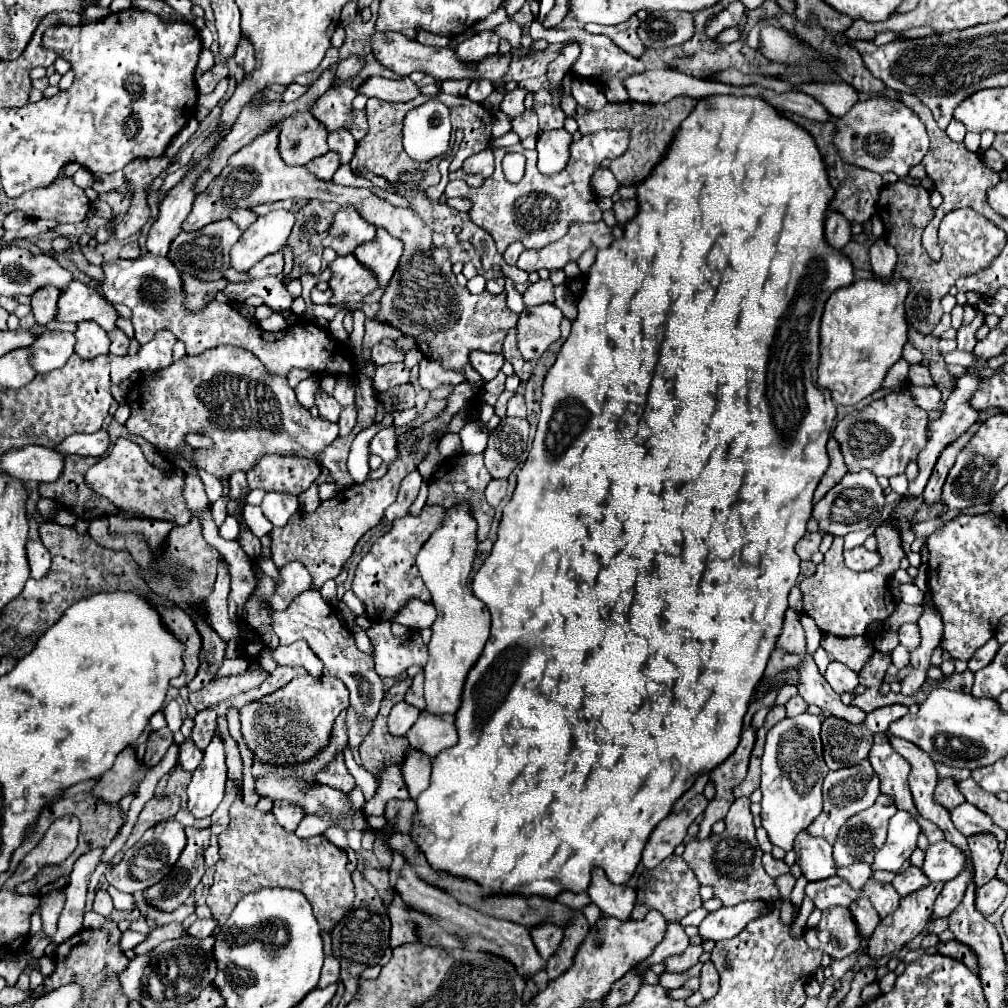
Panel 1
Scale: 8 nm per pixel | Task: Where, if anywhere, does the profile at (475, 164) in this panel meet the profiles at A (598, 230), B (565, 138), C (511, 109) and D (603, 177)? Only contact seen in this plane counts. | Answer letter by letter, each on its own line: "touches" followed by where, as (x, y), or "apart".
A: apart
B: apart
C: apart
D: apart

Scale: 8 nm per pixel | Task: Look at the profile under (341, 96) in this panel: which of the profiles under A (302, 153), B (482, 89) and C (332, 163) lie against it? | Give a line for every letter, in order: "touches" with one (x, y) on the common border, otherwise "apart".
A: touches (320, 121)
B: apart
C: apart

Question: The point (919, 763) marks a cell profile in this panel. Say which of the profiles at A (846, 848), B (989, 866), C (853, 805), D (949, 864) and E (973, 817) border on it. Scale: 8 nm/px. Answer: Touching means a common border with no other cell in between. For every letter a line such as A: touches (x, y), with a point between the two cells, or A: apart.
A: apart
B: touches (967, 843)
C: apart
D: touches (954, 844)
E: touches (956, 826)

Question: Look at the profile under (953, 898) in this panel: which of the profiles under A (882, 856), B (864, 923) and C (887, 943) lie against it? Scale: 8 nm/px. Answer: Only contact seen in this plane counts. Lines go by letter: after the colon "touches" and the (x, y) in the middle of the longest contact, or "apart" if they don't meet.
A: apart
B: apart
C: touches (934, 900)

